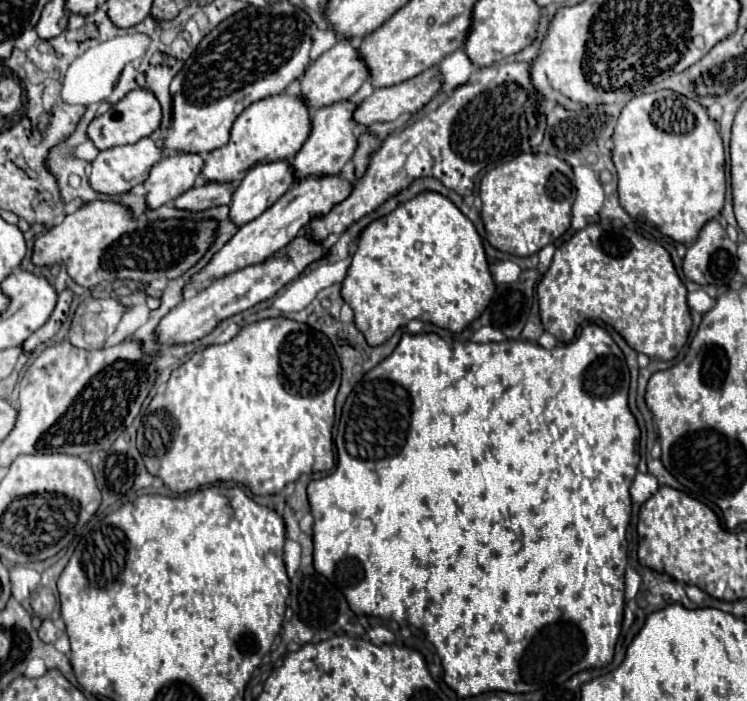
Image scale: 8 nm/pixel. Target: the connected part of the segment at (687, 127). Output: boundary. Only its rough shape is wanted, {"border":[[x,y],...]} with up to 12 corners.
{"border":[[682,94],[614,130],[622,208],[694,244],[724,206],[716,122]]}

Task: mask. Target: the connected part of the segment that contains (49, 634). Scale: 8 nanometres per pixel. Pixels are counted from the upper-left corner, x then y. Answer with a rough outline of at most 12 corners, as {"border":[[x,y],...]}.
{"border":[[44,620],[38,636],[46,644],[56,642],[58,630],[52,620]]}

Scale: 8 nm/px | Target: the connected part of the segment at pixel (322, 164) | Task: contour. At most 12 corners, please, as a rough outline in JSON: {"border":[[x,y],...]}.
{"border":[[350,100],[322,106],[292,166],[298,178],[338,174],[352,160]]}

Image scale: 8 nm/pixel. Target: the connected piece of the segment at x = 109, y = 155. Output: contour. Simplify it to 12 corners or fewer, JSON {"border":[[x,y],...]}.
{"border":[[146,136],[102,150],[92,160],[90,186],[122,194],[144,184],[162,160]]}

